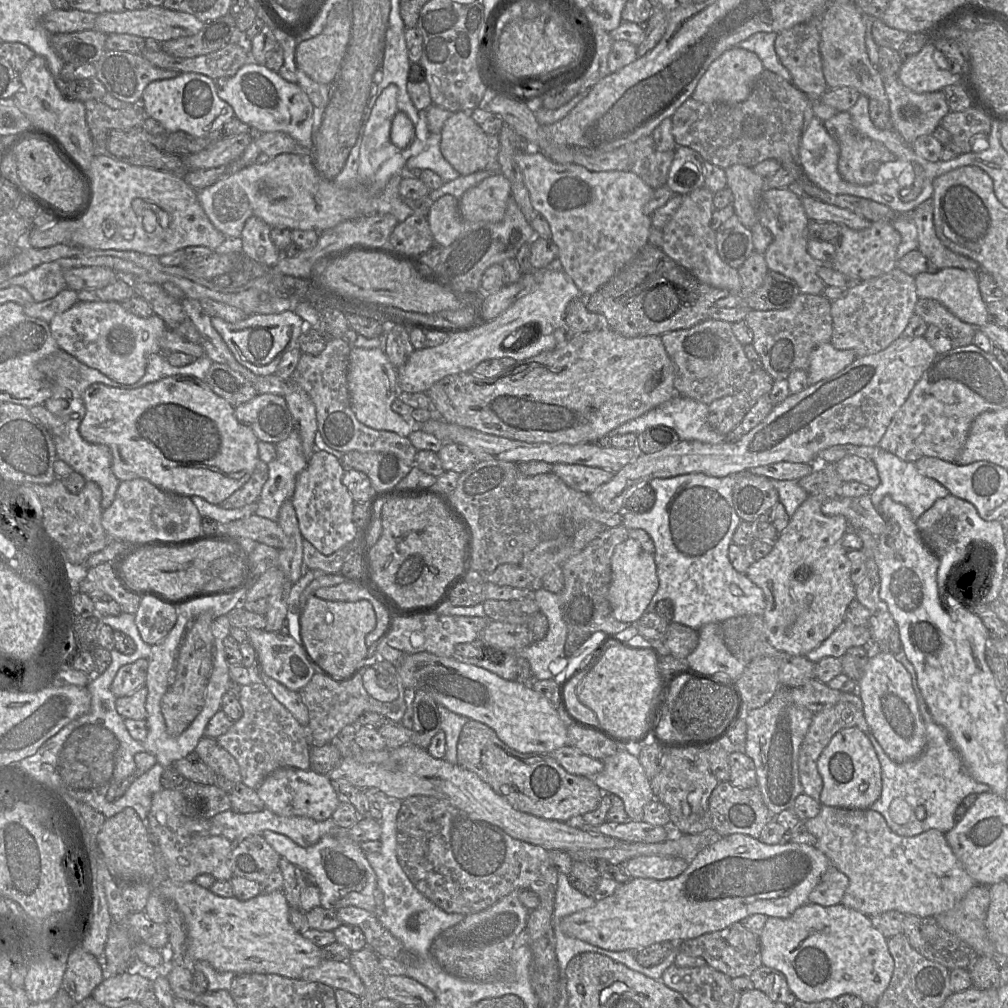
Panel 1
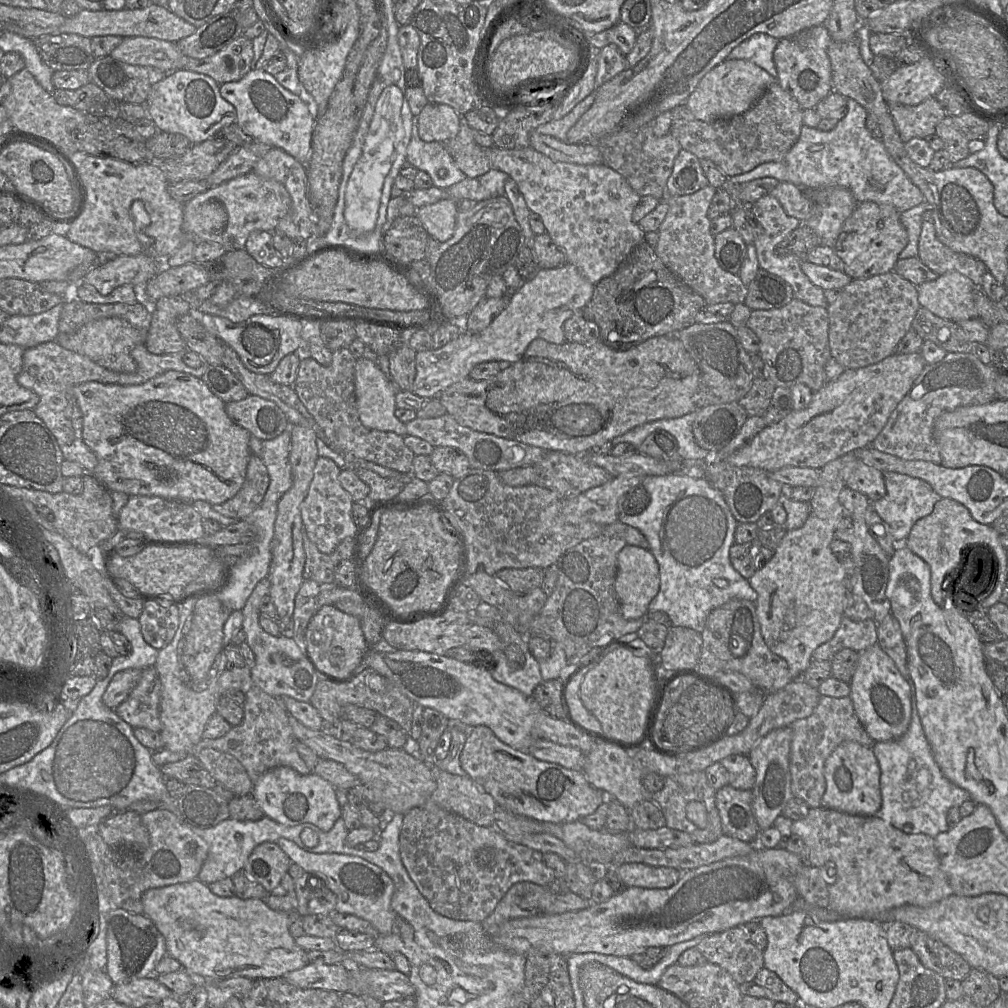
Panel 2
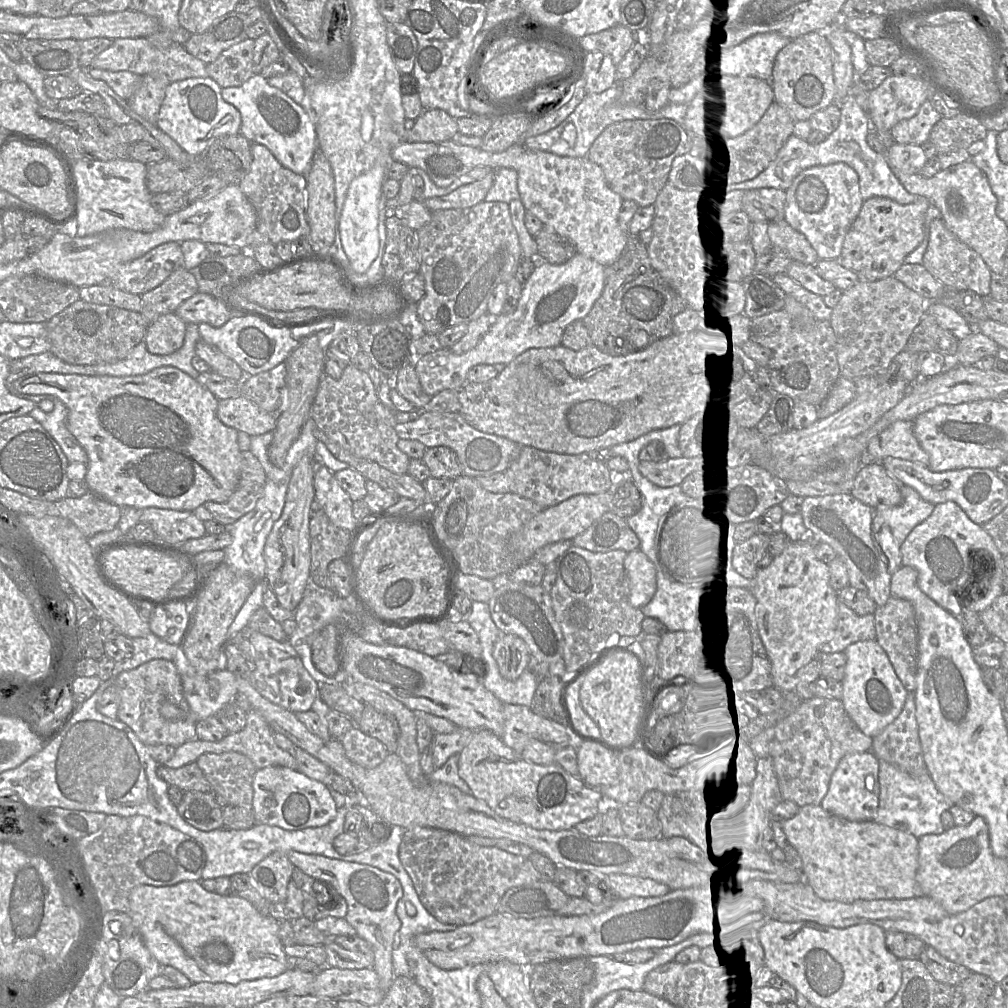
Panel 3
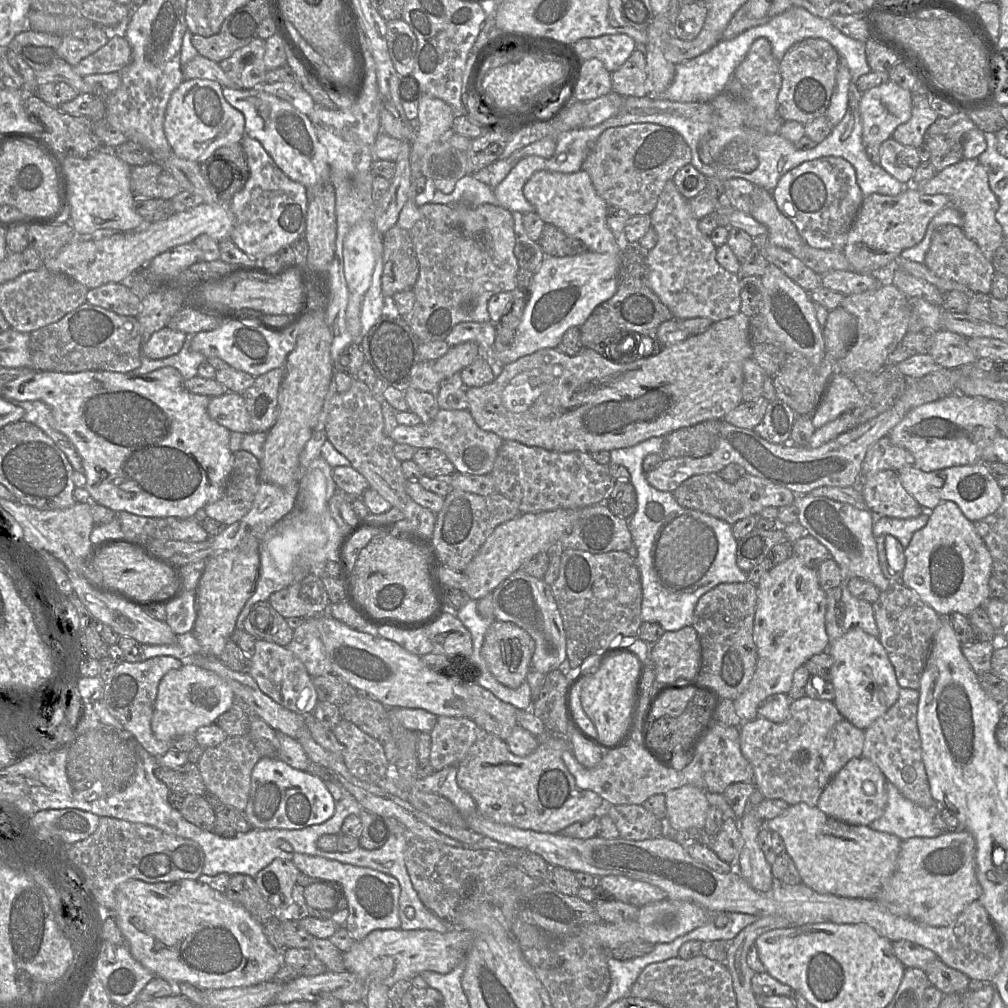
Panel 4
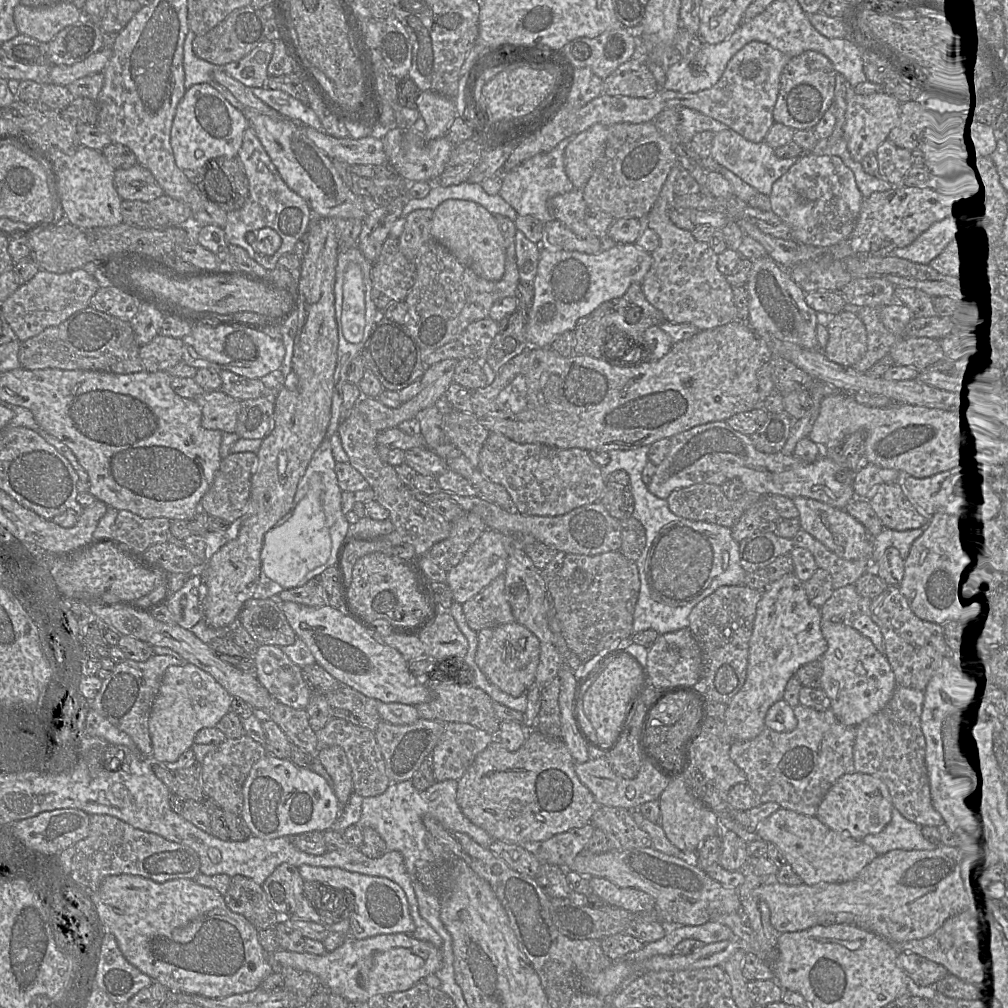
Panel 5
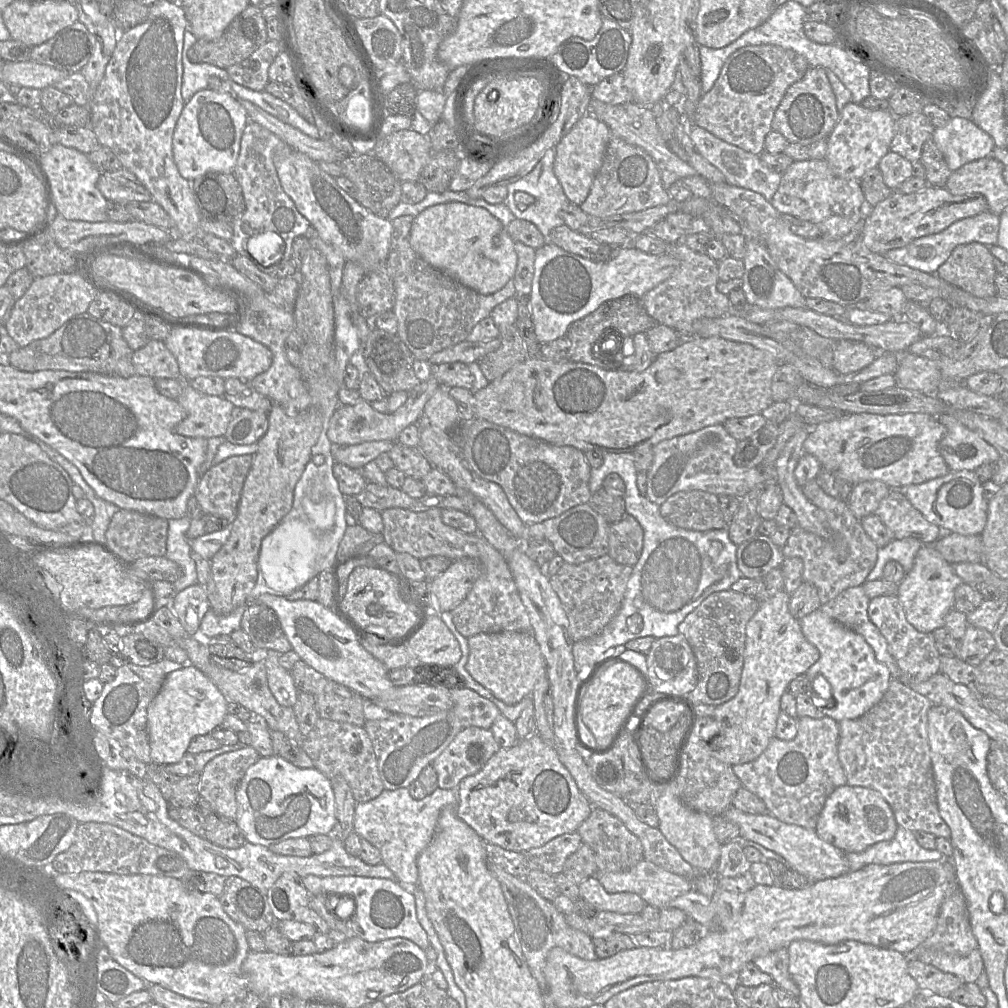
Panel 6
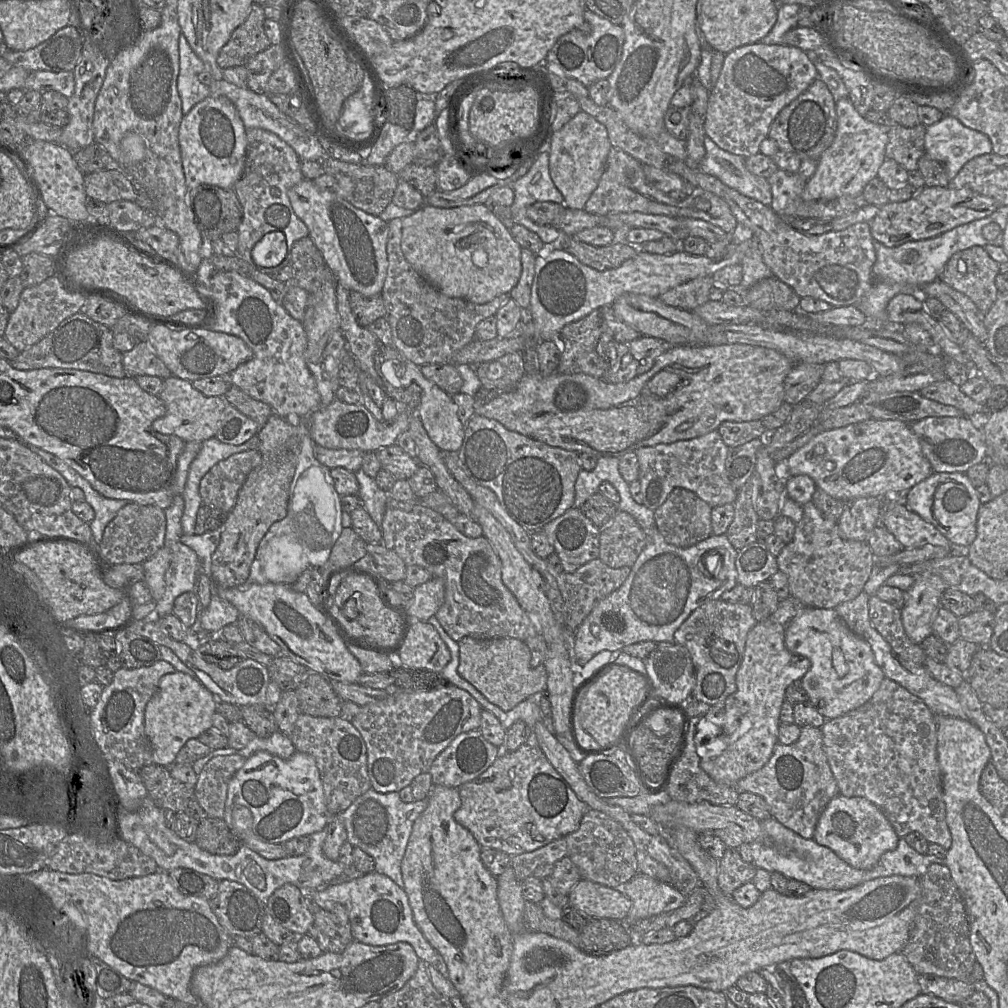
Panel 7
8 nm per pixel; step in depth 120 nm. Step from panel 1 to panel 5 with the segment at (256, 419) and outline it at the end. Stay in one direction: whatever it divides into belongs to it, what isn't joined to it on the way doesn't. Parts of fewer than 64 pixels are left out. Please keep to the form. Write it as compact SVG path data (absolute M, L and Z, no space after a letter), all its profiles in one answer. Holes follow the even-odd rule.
M221 389L205 391L194 399L202 412L201 424L210 430L219 430L224 433L235 433L241 402Z

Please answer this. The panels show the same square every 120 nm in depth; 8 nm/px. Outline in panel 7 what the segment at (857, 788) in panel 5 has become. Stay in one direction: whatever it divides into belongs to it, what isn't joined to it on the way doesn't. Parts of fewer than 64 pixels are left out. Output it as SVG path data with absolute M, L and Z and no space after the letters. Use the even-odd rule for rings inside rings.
M833 797L817 822L813 839L831 849L838 857L855 869L869 870L881 856L896 849L899 837L883 812L864 797Z

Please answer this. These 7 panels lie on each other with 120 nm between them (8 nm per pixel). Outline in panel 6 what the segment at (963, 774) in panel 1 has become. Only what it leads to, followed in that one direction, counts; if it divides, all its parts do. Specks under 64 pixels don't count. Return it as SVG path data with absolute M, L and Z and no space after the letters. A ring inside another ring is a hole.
M898 826L891 840L878 842L862 852L845 853L849 871L856 871L869 864L889 865L901 862L925 862L944 860L946 857L936 849L921 847L914 832Z

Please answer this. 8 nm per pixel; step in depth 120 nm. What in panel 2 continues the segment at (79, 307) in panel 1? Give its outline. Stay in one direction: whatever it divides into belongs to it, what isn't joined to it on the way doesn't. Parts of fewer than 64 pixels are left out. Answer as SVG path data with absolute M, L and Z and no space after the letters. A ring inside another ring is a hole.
M102 318L91 321L72 334L58 333L55 341L63 348L88 357L98 365L120 373L133 373L137 369L131 355L133 348L145 344L148 330L140 330L118 318Z

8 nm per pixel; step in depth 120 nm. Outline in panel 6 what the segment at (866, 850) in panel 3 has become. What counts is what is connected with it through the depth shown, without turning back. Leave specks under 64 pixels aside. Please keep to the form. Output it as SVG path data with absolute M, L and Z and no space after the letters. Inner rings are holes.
M732 805L722 813L722 817L739 827L742 840L757 842L779 854L789 868L804 876L809 883L836 878L850 872L845 852L821 839L815 829L787 824L768 813L744 813Z

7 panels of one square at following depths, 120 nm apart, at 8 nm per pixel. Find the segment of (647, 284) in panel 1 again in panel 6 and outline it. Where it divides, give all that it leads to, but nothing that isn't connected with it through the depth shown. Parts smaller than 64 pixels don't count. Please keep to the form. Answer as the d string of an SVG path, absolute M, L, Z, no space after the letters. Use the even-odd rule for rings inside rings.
M625 295L621 298L609 300L600 305L594 312L584 318L573 322L567 331L566 337L570 341L567 353L567 360L576 363L594 365L605 370L619 370L615 361L610 357L594 354L594 345L600 342L599 351L603 352L603 339L606 335L616 341L616 338L632 337L638 333L646 333L647 330L657 324L646 311L641 298L632 295Z

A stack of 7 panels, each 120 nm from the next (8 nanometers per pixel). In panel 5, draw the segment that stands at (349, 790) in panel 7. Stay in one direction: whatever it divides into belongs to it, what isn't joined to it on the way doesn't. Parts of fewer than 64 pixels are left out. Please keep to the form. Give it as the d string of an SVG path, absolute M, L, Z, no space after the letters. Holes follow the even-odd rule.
M332 718L316 735L319 750L323 747L339 746L345 751L352 771L354 793L367 798L382 794L390 785L384 758L373 731L344 719Z

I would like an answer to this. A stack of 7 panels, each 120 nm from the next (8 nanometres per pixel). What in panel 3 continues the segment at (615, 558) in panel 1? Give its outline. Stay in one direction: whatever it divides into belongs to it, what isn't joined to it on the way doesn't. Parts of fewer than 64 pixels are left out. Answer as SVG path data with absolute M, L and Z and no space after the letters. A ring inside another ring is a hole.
M636 549L627 553L624 570L630 604L635 608L644 607L651 601L657 589L654 564L641 549Z

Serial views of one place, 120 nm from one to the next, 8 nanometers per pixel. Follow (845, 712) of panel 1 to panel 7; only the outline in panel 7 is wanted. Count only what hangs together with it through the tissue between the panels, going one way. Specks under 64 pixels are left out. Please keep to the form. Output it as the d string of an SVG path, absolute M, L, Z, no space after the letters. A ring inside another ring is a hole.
M801 728L798 740L790 745L777 742L769 761L759 770L738 780L739 792L751 792L764 798L771 816L805 839L812 839L820 815L829 801L839 794L838 785L823 749L820 728Z

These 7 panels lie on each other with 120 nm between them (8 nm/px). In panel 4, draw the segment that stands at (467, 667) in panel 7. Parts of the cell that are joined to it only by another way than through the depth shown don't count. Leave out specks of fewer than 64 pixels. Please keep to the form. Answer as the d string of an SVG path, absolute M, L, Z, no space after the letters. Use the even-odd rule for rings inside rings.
M495 620L485 635L482 657L489 671L501 684L516 689L526 681L532 668L534 651L535 641L524 629L511 622Z

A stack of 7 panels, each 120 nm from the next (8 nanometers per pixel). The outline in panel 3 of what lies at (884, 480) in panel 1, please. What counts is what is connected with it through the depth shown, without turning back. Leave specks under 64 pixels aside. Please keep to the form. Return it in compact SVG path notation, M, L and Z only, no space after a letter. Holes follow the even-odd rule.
M900 485L902 501L897 506L874 508L872 534L887 525L896 542L901 545L915 526L925 521L933 512L934 504L925 501L912 487Z

